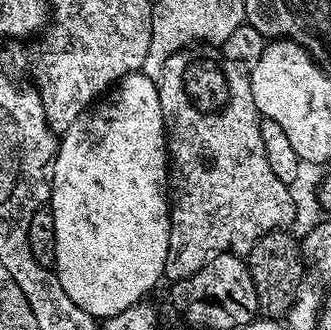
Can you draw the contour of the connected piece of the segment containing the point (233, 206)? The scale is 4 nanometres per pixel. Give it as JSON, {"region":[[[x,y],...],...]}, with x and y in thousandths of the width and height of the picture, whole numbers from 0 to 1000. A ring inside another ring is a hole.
{"region":[[[565,139],[505,179],[471,258],[517,485],[508,515],[517,570],[511,739],[495,842],[532,852],[577,839],[659,767],[749,776],[782,718],[882,691],[897,615],[873,582],[882,579],[876,558],[843,548],[819,515],[789,400],[795,352],[770,318],[770,294],[758,294],[743,206],[689,179],[665,139]]]}

